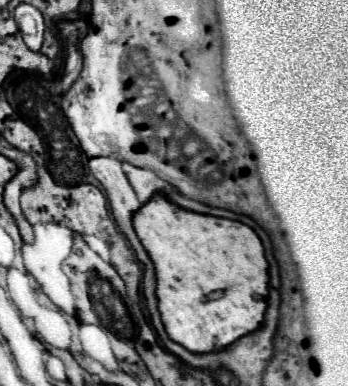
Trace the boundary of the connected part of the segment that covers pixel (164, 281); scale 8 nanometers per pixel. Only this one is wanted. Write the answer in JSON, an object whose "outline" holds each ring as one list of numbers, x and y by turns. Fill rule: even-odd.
{"outline":[[154,196,134,214,134,230,156,266,158,310,174,342,194,354,210,354,210,350,224,350,262,326,268,308,270,274,262,242,250,226,236,220,178,210,178,206,170,204,164,196]]}

